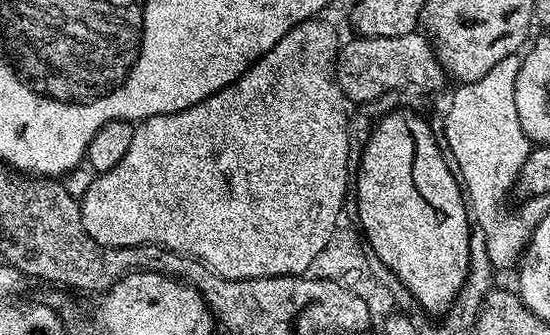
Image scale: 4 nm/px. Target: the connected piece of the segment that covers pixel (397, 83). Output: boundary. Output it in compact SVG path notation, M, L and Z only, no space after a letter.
M414 31L393 38L353 38L340 47L335 67L338 83L350 103L378 101L385 93L403 86L437 90L447 81L447 73L424 33Z

